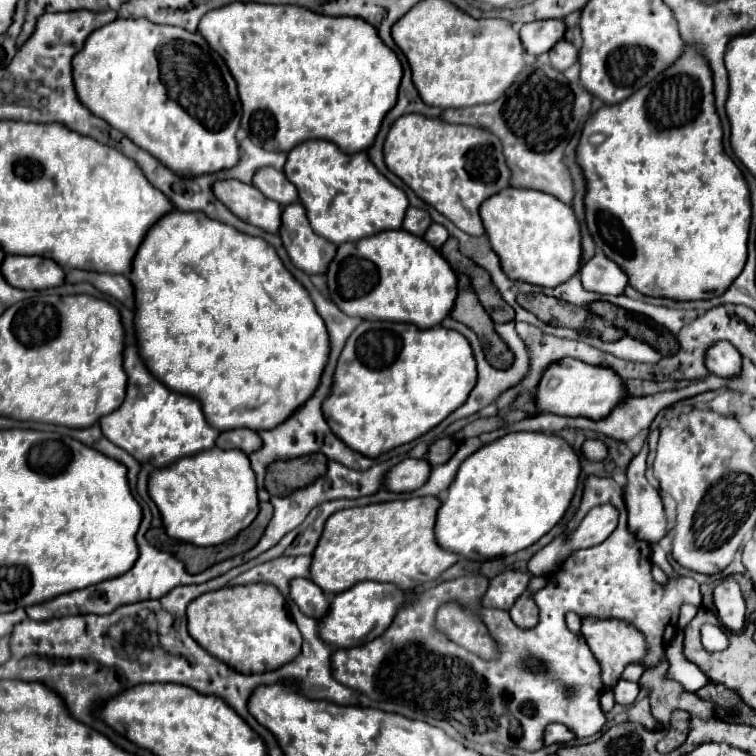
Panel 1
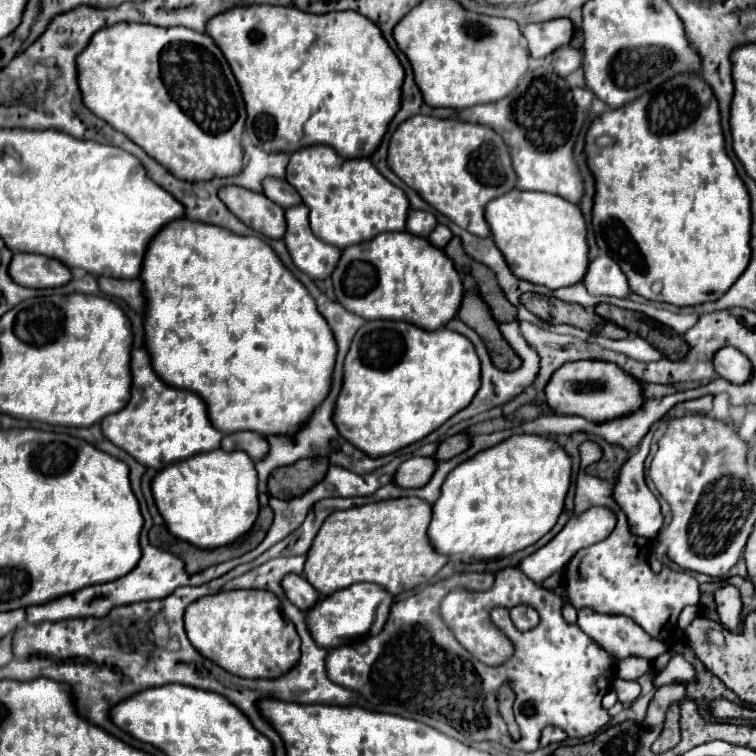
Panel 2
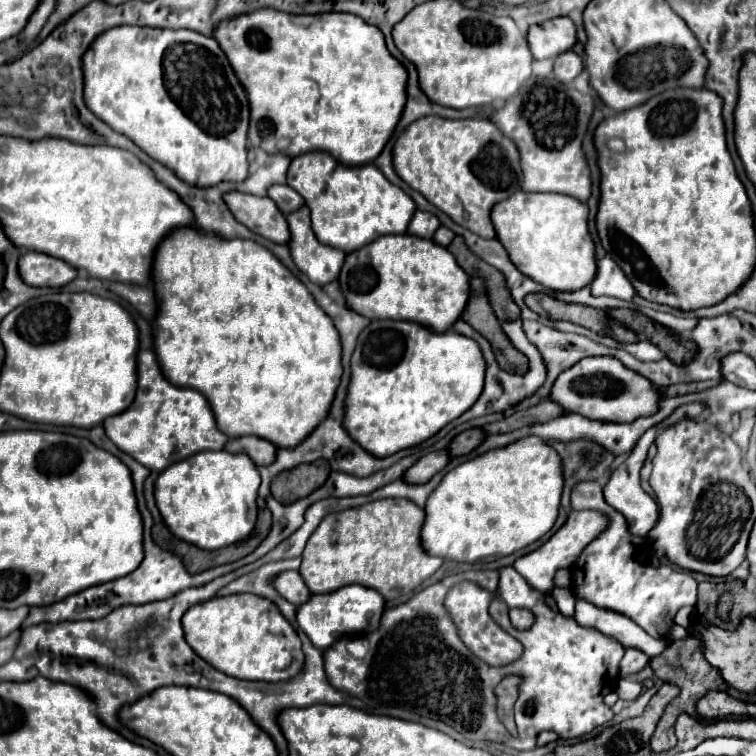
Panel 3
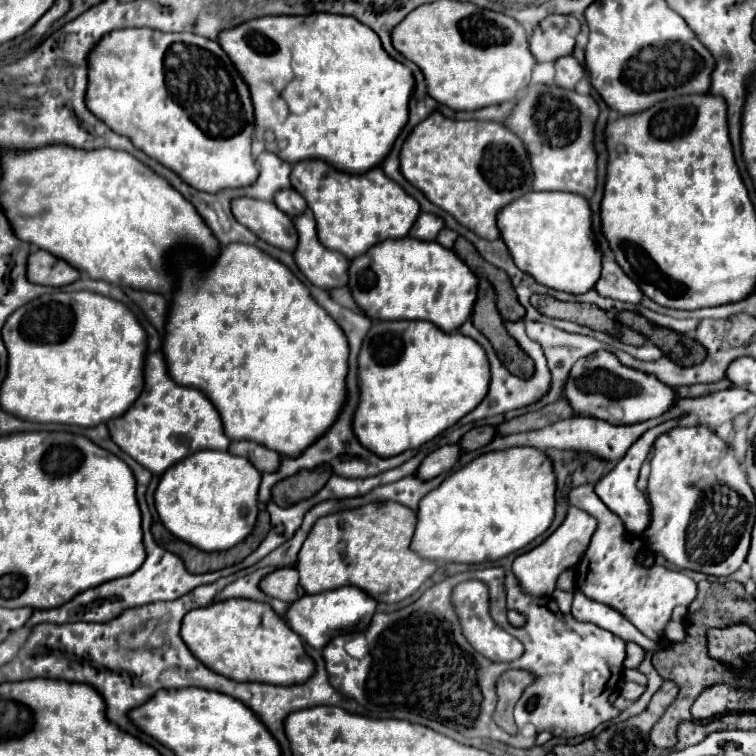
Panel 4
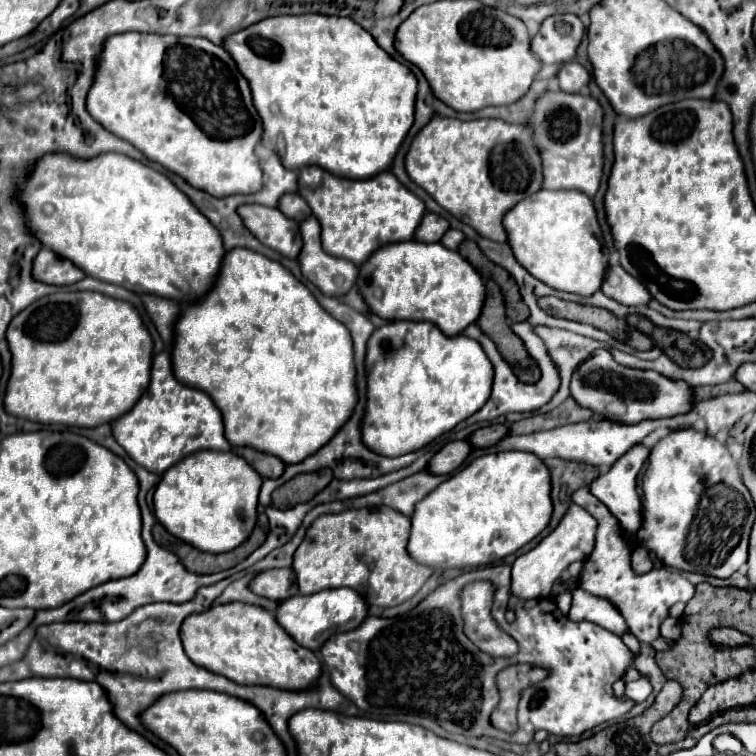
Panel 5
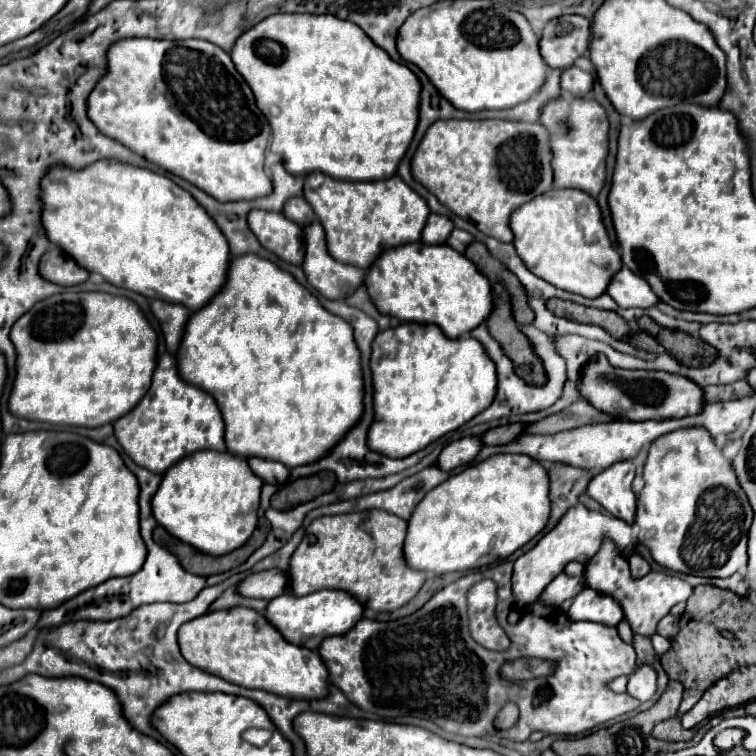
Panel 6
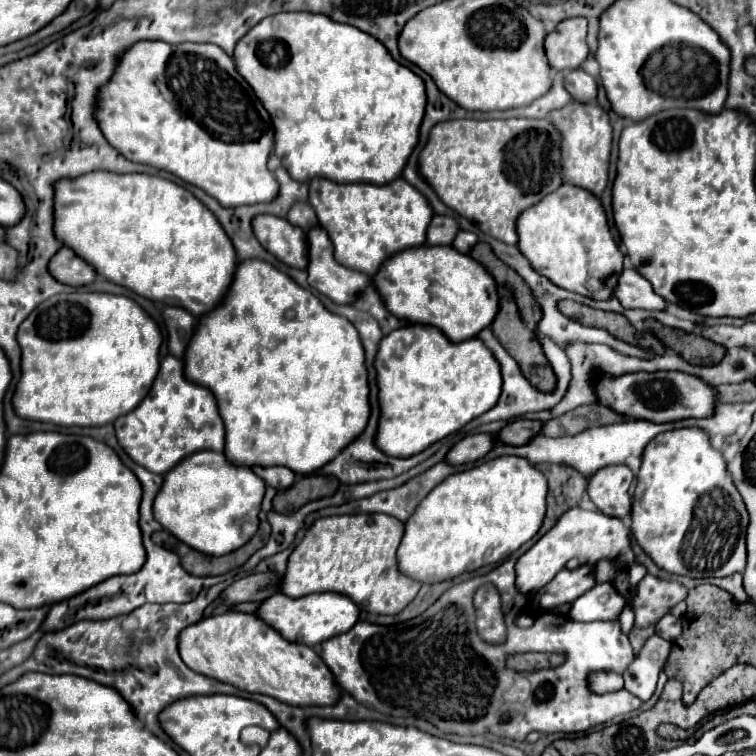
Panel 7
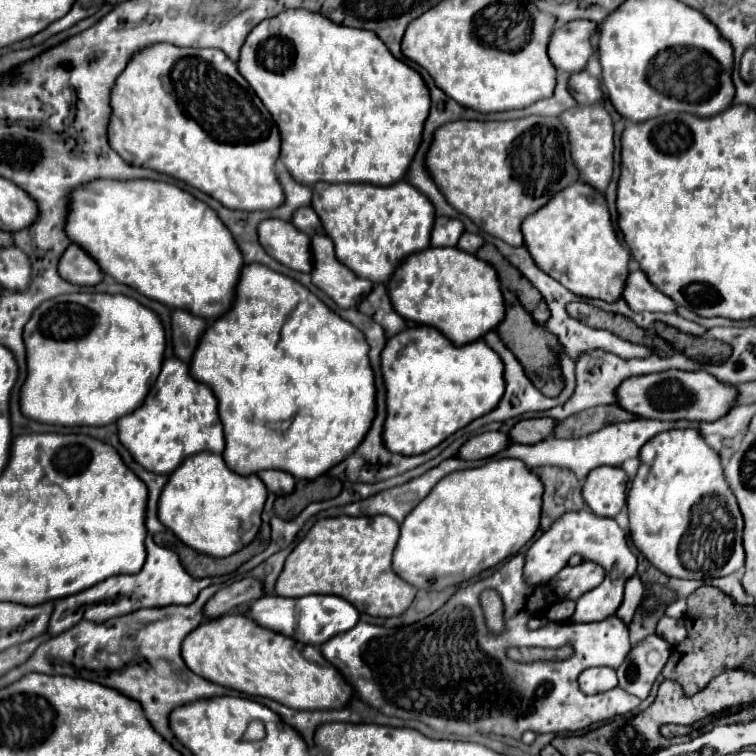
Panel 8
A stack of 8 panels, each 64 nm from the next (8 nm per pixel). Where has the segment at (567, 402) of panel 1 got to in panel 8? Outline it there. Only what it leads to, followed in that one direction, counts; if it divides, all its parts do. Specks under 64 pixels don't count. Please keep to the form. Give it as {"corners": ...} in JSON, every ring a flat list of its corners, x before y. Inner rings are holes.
{"corners":[[664,370,656,374,642,374,640,378,626,378,616,388,616,404,638,418,666,416,660,420,702,420,714,422,724,416,734,404,736,390,730,384,718,382,706,372,684,372,684,370]]}

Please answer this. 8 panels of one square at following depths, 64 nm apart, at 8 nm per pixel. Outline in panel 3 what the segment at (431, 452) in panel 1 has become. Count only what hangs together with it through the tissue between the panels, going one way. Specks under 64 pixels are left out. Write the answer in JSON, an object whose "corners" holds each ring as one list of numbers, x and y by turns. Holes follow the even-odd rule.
{"corners":[[472,428,466,430,462,434,458,434,450,444,448,444,448,454,450,456,462,456,462,454,470,454,484,438,484,430,480,428]]}

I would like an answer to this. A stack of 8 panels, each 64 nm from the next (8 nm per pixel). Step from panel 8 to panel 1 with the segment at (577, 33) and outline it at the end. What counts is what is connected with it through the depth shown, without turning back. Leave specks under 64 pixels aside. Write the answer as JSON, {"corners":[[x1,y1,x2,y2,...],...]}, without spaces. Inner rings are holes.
{"corners":[[534,20,520,28,520,40,530,56,540,56,564,38,564,30,562,20]]}

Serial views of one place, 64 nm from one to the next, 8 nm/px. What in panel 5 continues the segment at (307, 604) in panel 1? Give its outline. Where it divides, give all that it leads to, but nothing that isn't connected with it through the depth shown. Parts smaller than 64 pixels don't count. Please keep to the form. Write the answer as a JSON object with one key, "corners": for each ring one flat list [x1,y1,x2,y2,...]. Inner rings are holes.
{"corners":[[292,568,266,570,252,580,250,588,258,596,264,596,264,598,270,598,270,600,280,600,280,602,298,594,296,574,294,574]]}

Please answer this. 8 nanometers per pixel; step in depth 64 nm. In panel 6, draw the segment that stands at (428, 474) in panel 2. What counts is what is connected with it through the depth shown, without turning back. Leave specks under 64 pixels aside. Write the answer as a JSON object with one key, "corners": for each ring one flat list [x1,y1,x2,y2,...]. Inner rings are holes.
{"corners":[[478,436,460,438,460,440,448,444,448,446,440,452,440,456,438,456,438,466,440,466,440,470,450,472,450,470,454,470,454,468,458,468,458,466,462,466,462,464,472,462,472,460,476,458,476,454,478,454,480,448,482,448,482,444,480,444,480,438,478,438]]}

